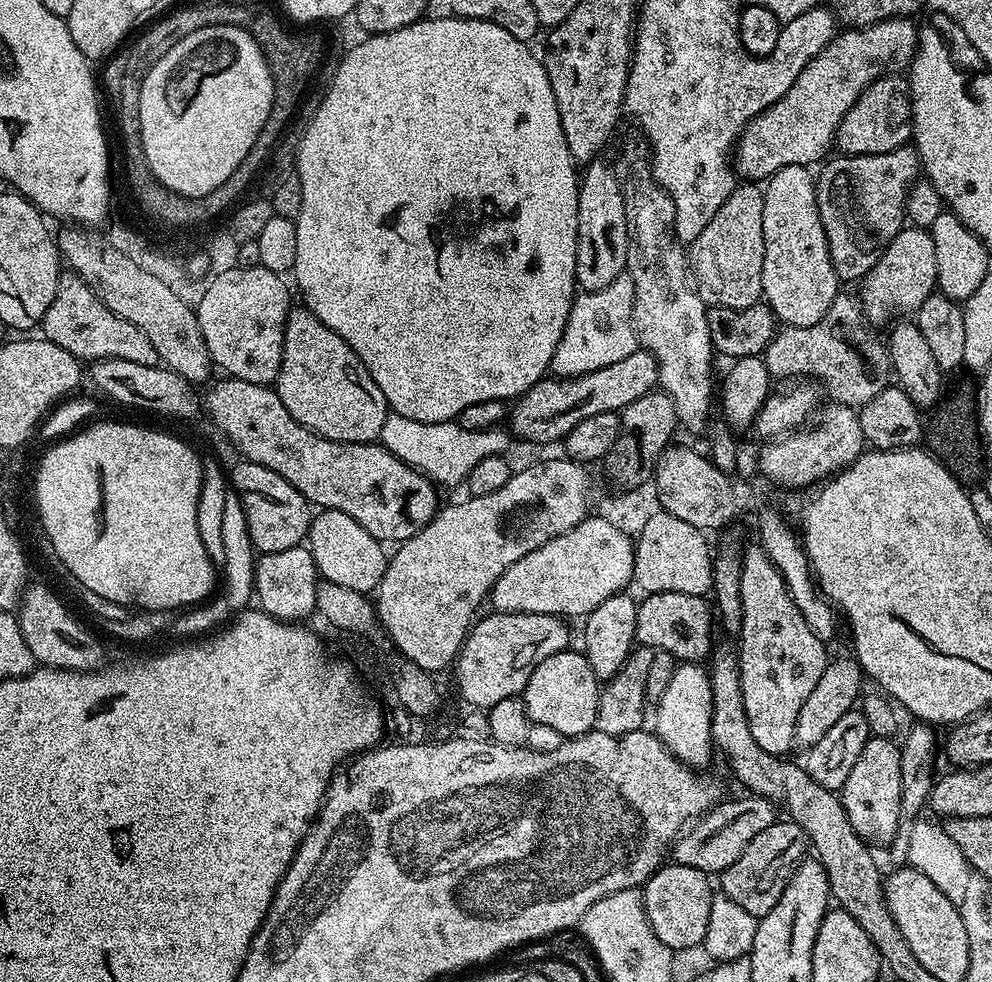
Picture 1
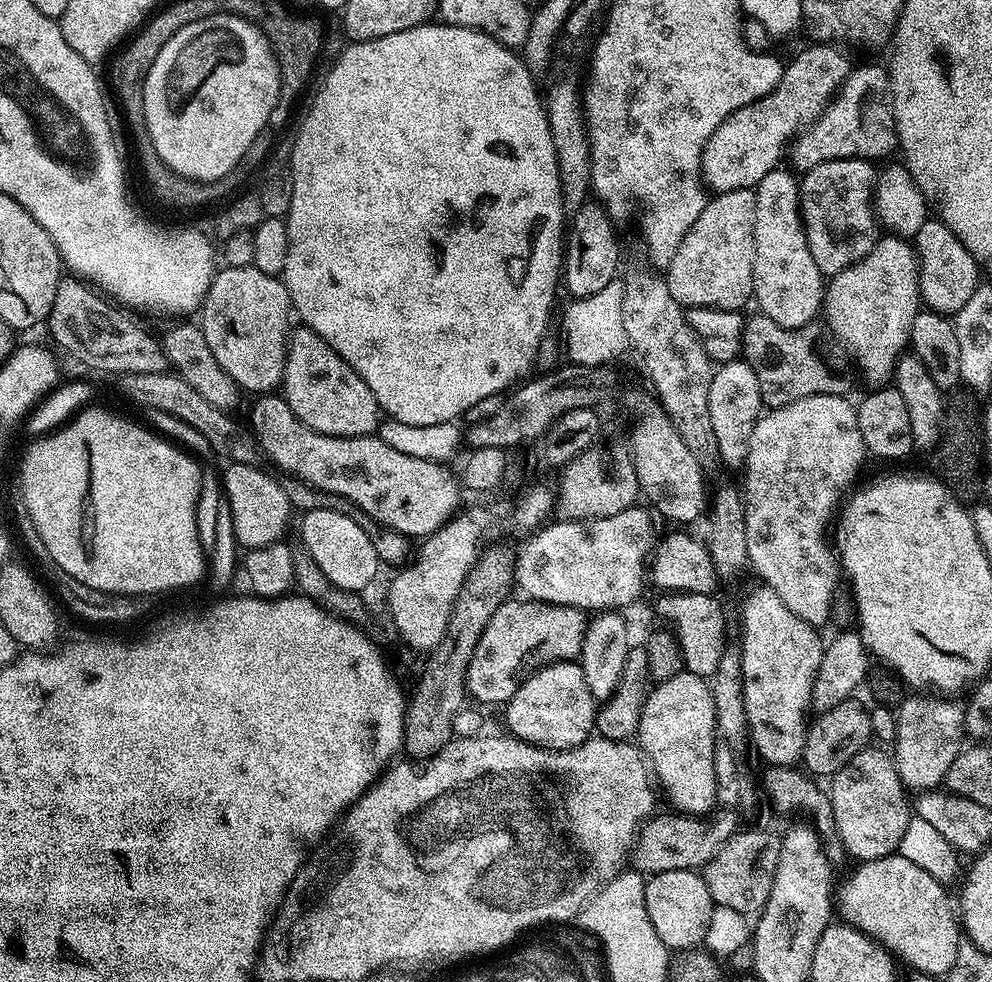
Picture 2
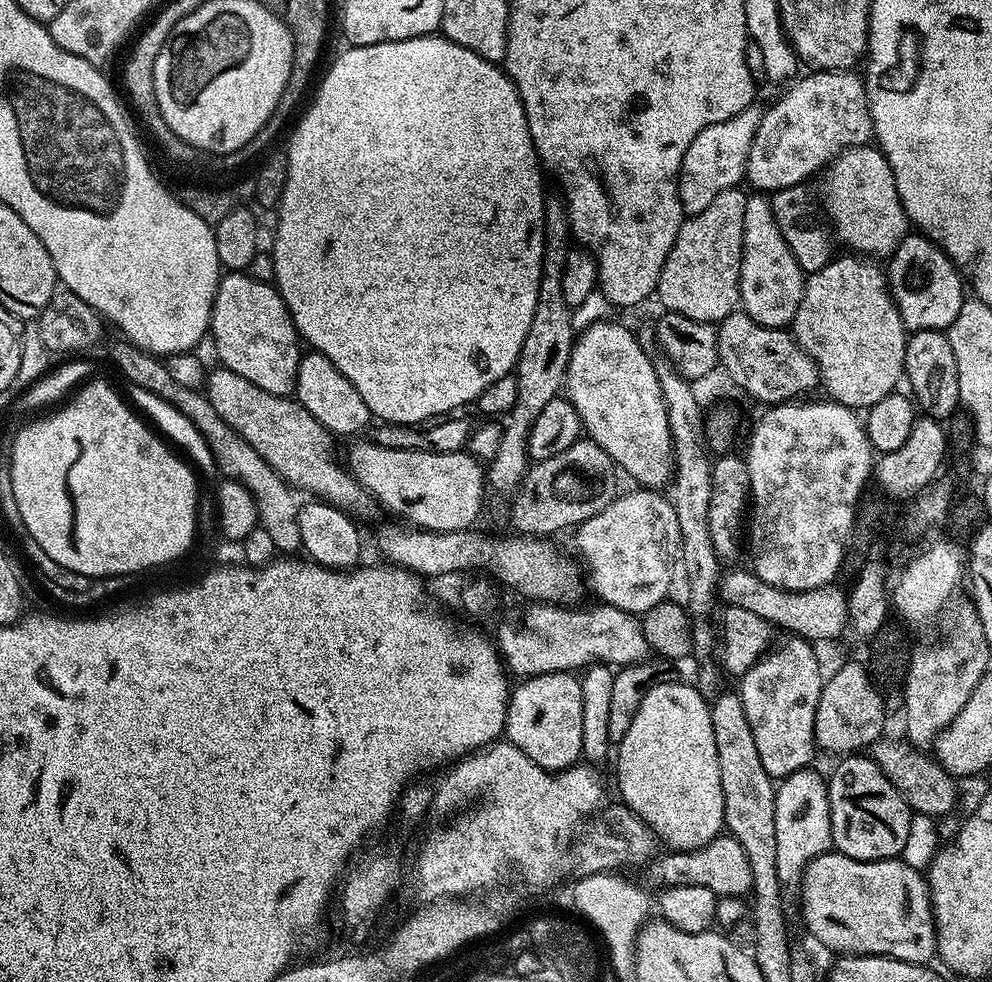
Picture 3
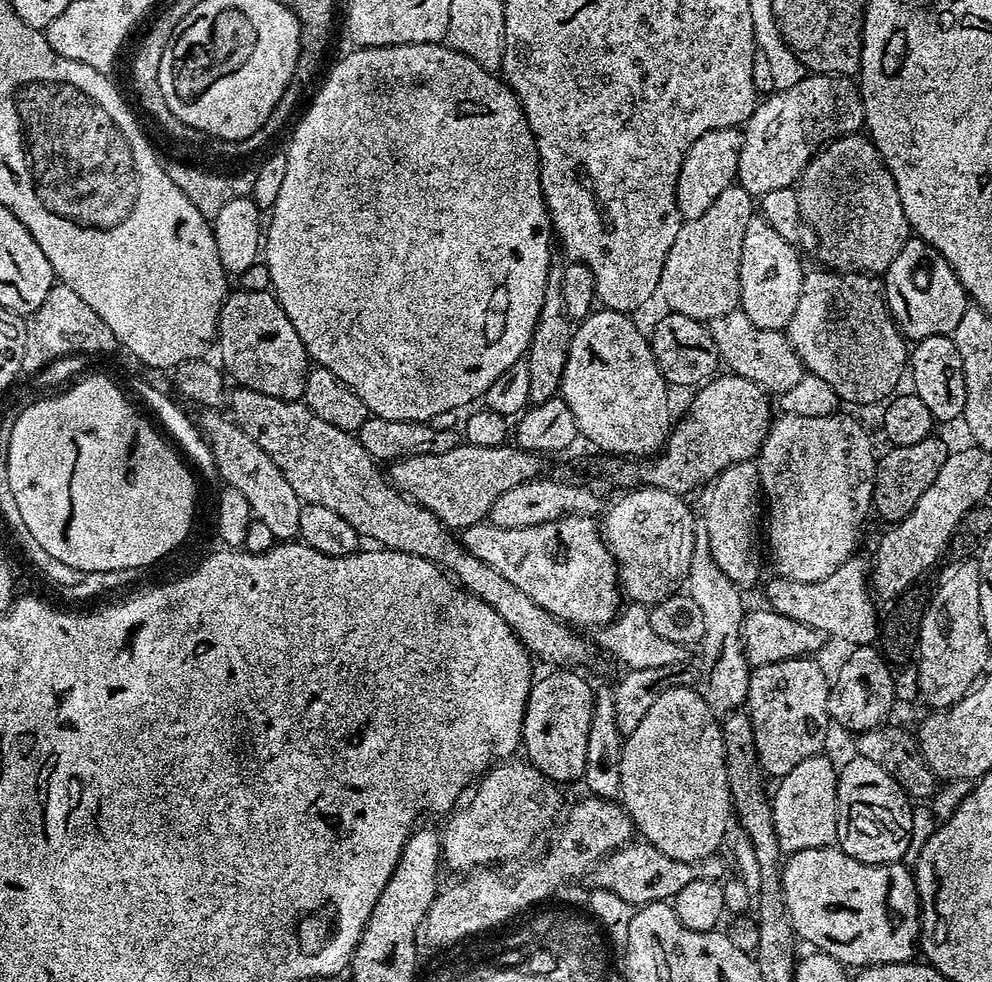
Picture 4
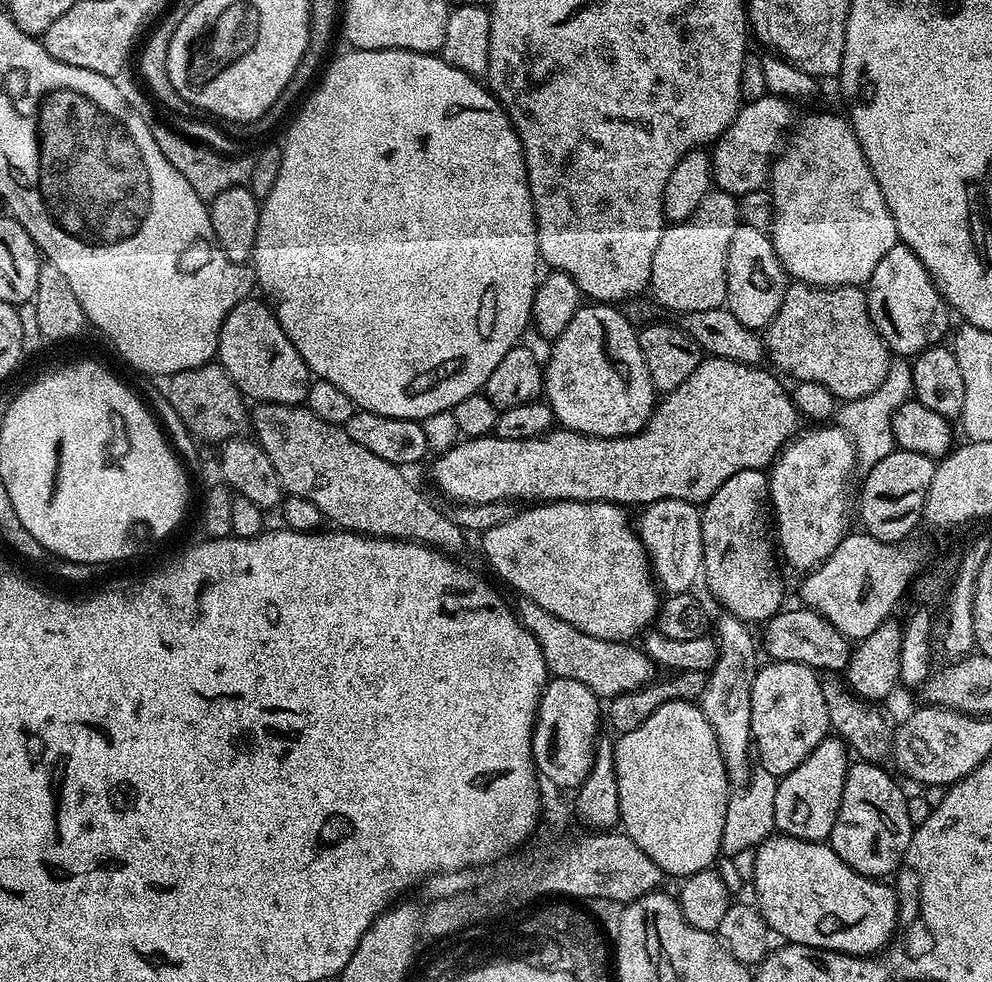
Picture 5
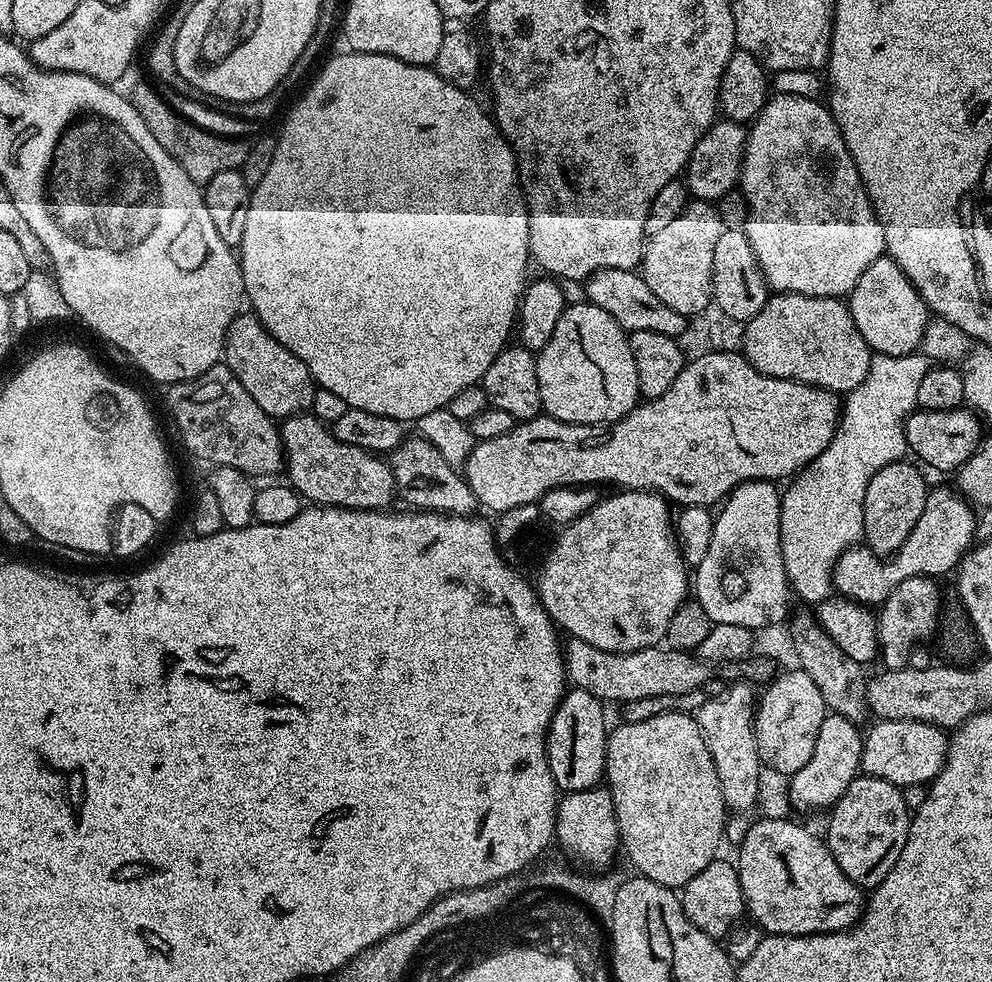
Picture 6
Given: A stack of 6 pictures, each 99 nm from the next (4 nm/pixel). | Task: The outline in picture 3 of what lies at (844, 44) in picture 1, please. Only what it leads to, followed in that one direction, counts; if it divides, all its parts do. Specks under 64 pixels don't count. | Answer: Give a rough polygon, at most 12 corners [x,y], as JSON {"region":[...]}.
{"region":[[762,117],[706,126],[680,171],[688,216],[745,179]]}

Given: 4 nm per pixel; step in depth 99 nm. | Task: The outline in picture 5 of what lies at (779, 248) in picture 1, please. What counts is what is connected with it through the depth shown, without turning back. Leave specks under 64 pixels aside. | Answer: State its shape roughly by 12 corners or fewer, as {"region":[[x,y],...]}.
{"region":[[741,222],[726,258],[726,306],[767,328],[790,277],[771,235]]}

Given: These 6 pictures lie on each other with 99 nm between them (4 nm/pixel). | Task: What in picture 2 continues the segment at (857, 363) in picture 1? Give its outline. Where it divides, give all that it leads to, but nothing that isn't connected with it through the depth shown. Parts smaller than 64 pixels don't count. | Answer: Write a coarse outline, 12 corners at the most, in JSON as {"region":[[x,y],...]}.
{"region":[[750,315],[742,358],[761,401],[839,396],[811,331]]}

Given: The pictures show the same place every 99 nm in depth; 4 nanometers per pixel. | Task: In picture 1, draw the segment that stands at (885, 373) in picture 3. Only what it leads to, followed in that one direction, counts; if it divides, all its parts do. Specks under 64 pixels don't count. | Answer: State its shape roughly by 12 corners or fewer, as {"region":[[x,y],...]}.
{"region":[[905,226],[859,285],[864,317],[887,325],[937,291],[927,228]]}

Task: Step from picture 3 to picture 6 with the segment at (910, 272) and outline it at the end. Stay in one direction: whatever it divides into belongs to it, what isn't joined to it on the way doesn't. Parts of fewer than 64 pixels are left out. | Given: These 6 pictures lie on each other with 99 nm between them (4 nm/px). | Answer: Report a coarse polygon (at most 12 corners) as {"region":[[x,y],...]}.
{"region":[[887,254],[846,303],[873,353],[921,347],[928,307]]}

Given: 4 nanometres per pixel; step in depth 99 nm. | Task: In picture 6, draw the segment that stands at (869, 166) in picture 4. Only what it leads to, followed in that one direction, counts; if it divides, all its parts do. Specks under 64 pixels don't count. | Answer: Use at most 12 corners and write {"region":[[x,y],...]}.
{"region":[[773,95],[739,191],[773,293],[847,297],[885,255],[832,109]]}

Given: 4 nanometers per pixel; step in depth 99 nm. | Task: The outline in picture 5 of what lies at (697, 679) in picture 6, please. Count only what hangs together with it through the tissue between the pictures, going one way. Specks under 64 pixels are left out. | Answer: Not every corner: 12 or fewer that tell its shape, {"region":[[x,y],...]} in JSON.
{"region":[[538,602],[520,625],[549,673],[597,698],[645,688],[658,665],[643,647],[594,638]]}

